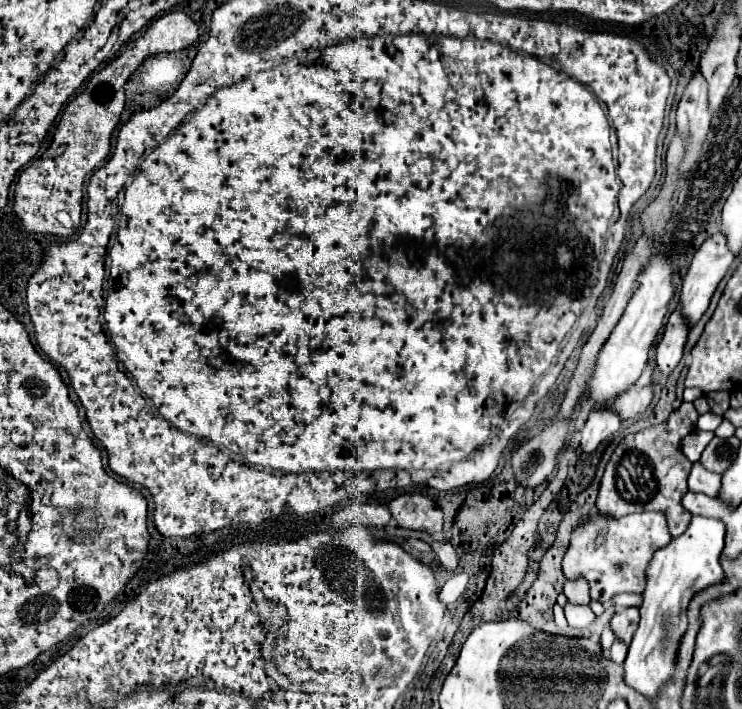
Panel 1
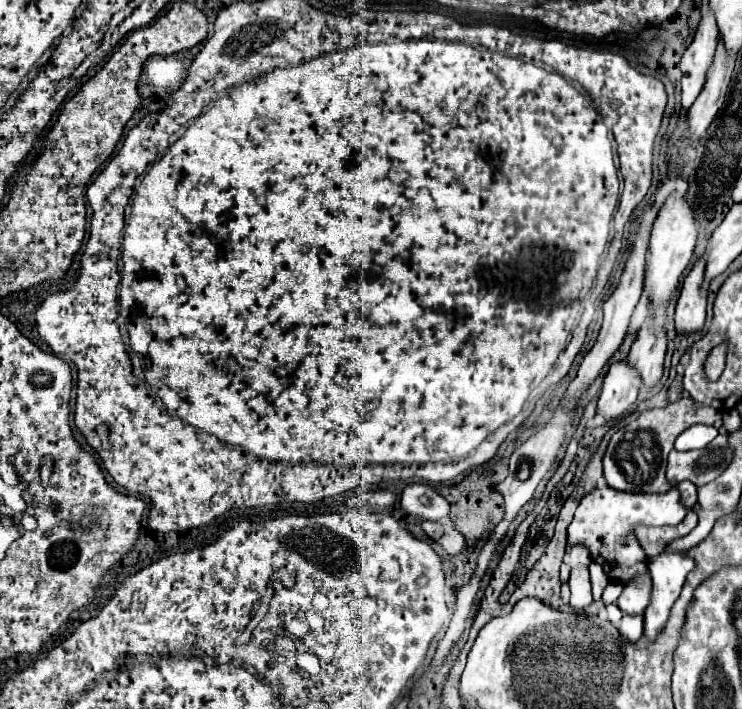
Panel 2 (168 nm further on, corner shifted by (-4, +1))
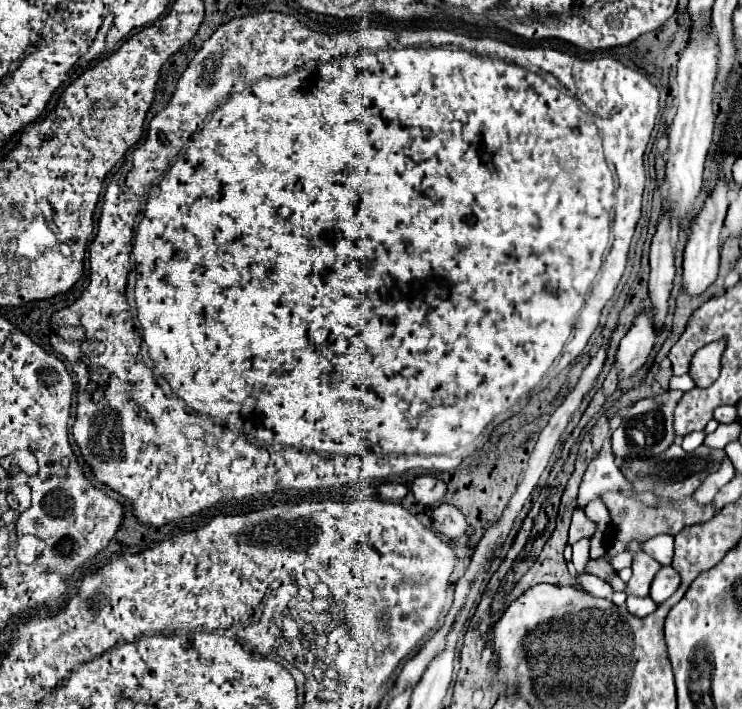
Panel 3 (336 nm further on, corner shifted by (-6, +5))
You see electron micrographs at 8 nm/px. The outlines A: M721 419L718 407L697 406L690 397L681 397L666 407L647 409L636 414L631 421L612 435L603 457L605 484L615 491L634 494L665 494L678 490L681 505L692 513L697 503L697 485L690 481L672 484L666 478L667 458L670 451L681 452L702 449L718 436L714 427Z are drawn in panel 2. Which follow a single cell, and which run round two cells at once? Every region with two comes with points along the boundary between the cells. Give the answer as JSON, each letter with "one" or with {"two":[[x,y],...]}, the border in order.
{"A":{"two":[[713,426],[698,423],[686,428],[674,440],[673,449]]}}

